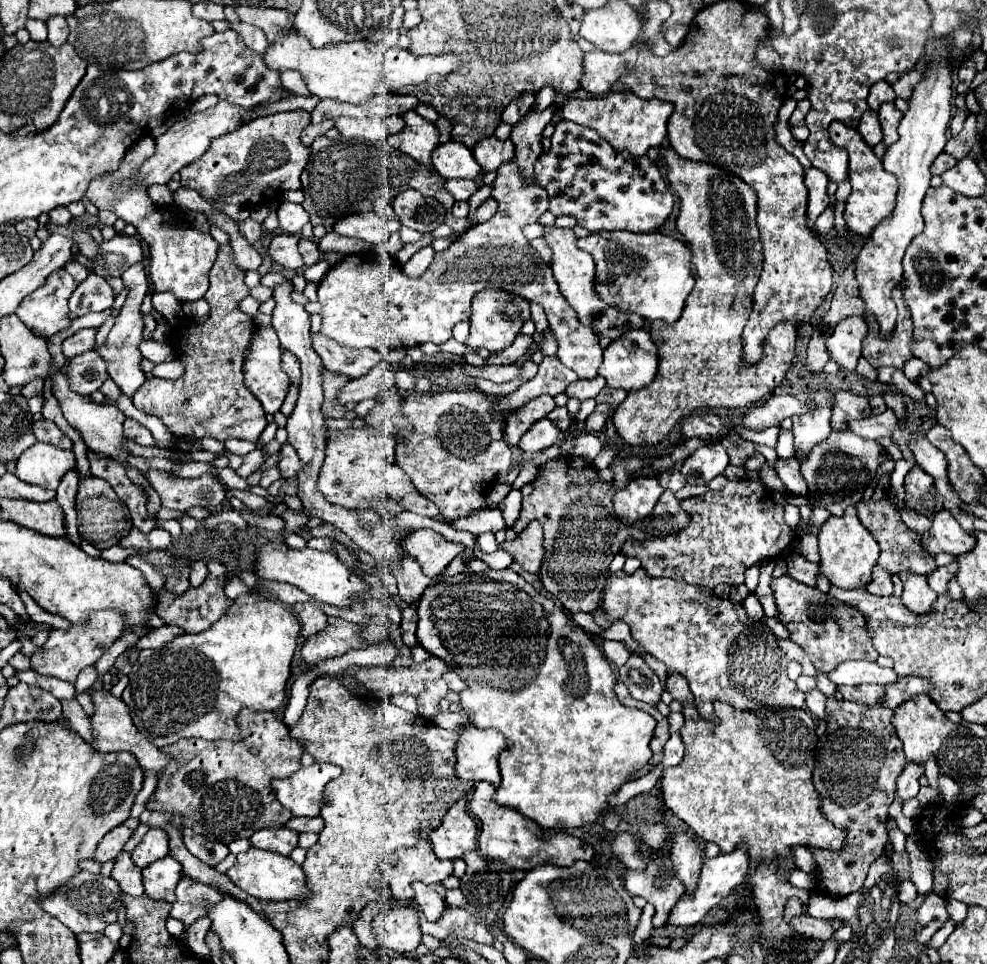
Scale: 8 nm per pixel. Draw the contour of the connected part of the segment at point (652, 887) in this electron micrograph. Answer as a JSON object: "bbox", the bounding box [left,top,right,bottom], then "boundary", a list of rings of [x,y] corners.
{"bbox":[626,852,684,926],"boundary":[[[668,852],[662,858],[650,858],[646,870],[626,870],[626,890],[634,896],[646,898],[656,908],[654,926],[664,926],[670,910],[684,894],[682,882],[674,874],[674,864]]]}

